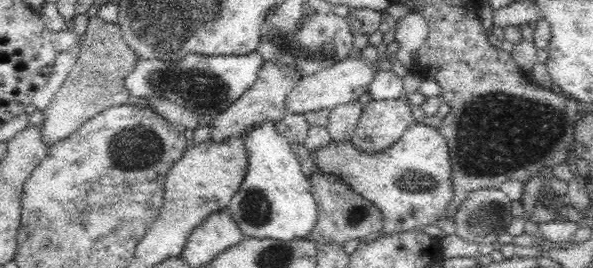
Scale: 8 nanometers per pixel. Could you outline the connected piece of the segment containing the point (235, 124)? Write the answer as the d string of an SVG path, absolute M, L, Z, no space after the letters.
M265 60L262 67L260 67L260 71L258 71L256 81L225 109L226 113L224 115L212 117L209 123L211 140L218 143L218 141L224 141L224 139L230 137L240 138L240 133L248 127L254 127L254 125L264 123L268 119L274 122L282 120L287 114L285 108L287 95L298 85L301 77L299 69L295 69L291 65L276 64Z

